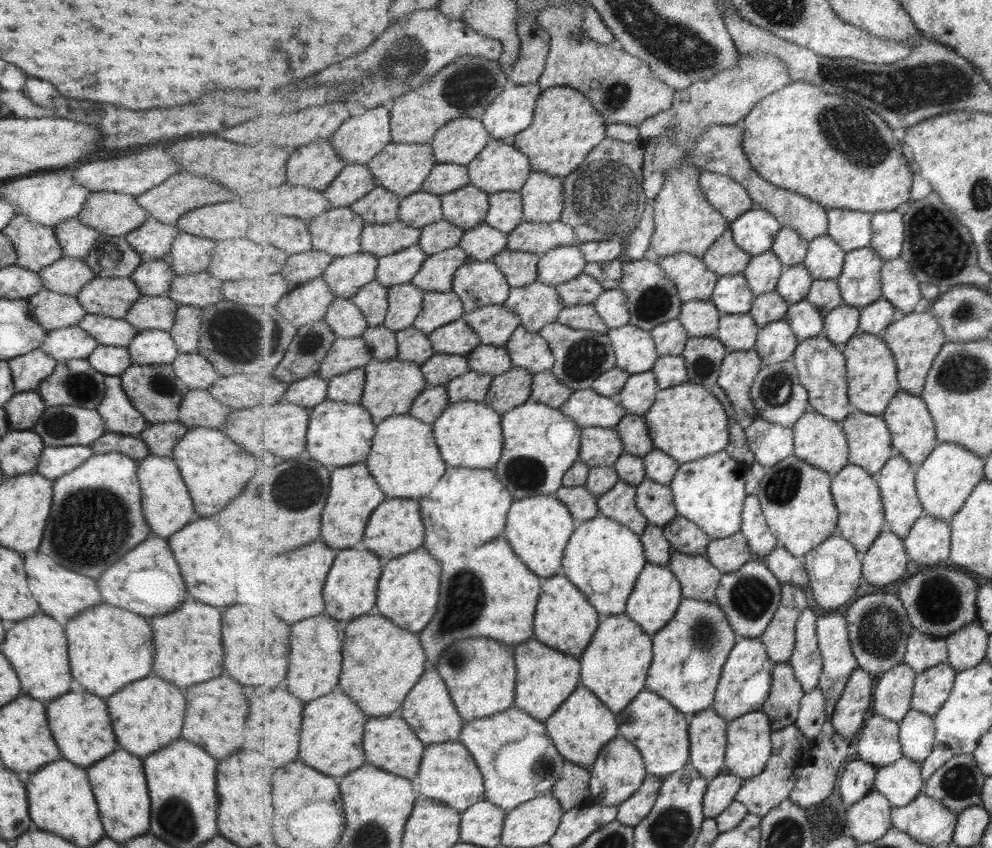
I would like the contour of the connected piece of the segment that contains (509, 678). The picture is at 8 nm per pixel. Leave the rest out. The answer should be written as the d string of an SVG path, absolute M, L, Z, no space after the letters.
M491 638L458 640L447 648L435 668L449 686L451 698L465 724L515 706L518 676L515 645Z

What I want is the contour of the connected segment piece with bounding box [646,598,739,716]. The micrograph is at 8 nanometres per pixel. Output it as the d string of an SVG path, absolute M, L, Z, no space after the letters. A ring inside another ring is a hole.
M684 599L679 605L674 620L653 636L654 661L646 680L646 687L657 694L663 694L663 698L674 703L679 710L689 716L711 709L716 699L717 684L721 680L725 662L729 660L737 640L739 640L739 636L731 626L726 611L717 602ZM699 646L705 650L711 650L711 656L713 656L711 676L709 676L709 680L703 680L703 682L685 682L685 680L681 680L681 668L683 668L685 660L691 656L691 652Z

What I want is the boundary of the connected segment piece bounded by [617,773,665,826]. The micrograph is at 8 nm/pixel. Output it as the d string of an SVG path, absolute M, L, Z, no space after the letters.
M649 773L641 788L629 801L619 805L617 820L627 825L638 825L648 814L654 810L661 793L665 776Z

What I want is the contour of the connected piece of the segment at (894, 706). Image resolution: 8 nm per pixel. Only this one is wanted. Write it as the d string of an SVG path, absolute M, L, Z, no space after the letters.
M904 663L880 675L874 696L875 713L900 723L912 709L911 703L917 676L918 673Z

